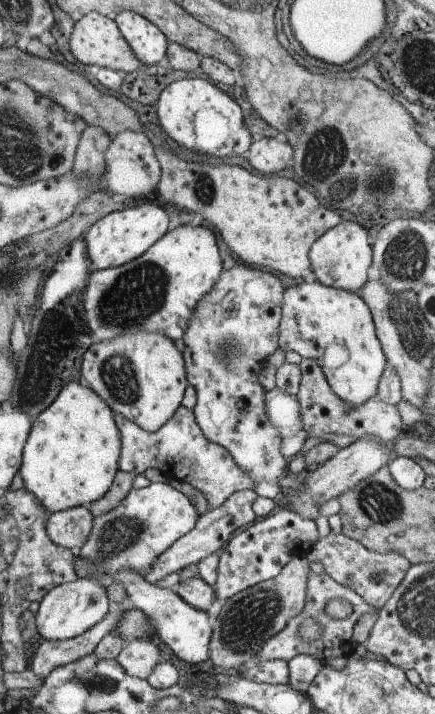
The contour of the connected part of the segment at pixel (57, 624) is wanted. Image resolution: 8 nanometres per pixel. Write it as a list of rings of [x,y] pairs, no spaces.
[[[77,578],[72,582],[60,584],[39,601],[36,613],[36,628],[47,641],[62,641],[74,638],[98,624],[110,610],[106,587],[95,580]]]

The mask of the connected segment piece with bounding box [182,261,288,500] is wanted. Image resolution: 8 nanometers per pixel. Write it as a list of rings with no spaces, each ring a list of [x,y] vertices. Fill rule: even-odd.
[[[238,261],[230,270],[224,270],[224,276],[220,276],[220,284],[216,286],[216,292],[212,296],[204,298],[204,304],[196,308],[196,316],[192,316],[192,324],[188,324],[187,332],[183,336],[182,346],[184,347],[184,360],[188,380],[197,392],[197,403],[192,409],[196,420],[204,435],[214,444],[223,445],[232,454],[236,464],[248,473],[256,482],[258,497],[266,497],[274,500],[280,494],[280,476],[288,462],[284,460],[282,452],[283,440],[279,429],[276,428],[270,417],[266,414],[266,404],[264,404],[264,388],[258,384],[256,374],[250,370],[244,370],[242,366],[248,364],[256,368],[256,362],[236,358],[236,356],[224,356],[224,350],[234,350],[238,346],[274,346],[278,348],[278,328],[282,322],[283,304],[282,292],[284,286],[282,282],[270,274],[264,272],[262,268],[252,268]]]

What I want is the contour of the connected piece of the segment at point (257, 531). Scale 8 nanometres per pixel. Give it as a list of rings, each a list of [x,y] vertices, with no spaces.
[[[278,510],[276,514],[269,514],[264,520],[258,520],[244,532],[236,534],[224,548],[214,586],[216,599],[226,602],[234,594],[278,576],[285,564],[296,556],[305,556],[318,541],[318,530],[314,521],[300,518],[289,510]]]

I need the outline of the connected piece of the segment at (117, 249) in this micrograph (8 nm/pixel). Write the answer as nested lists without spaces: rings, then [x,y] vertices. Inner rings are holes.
[[[154,199],[126,204],[124,209],[116,210],[95,222],[85,234],[87,256],[92,267],[109,269],[122,266],[140,258],[154,243],[168,232],[168,214],[156,206]]]

